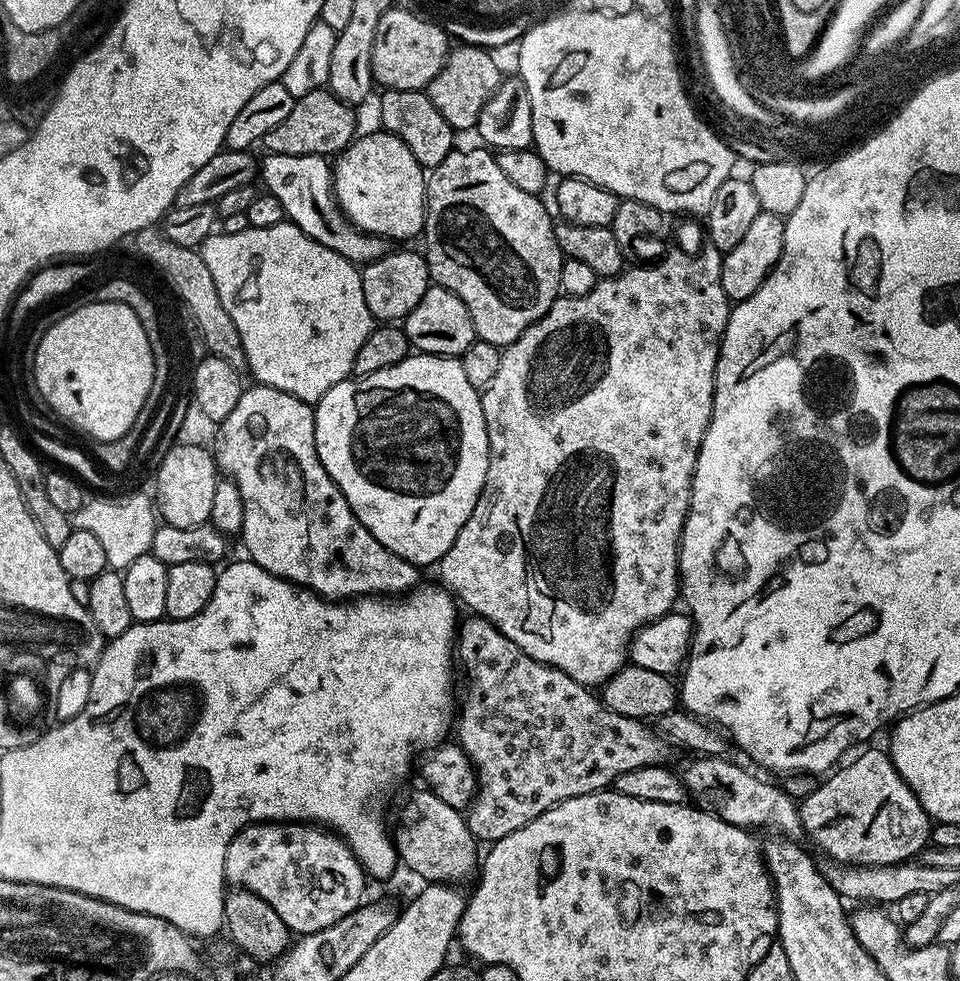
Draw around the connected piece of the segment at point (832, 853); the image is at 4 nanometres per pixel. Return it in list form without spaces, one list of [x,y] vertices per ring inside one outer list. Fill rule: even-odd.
[[[872,748],[861,756],[855,756],[848,765],[837,767],[824,778],[829,780],[821,779],[811,794],[799,801],[801,829],[806,836],[808,832],[809,838],[825,852],[823,855],[827,859],[840,864],[899,864],[919,857],[930,844],[933,821],[928,811],[922,802],[918,802],[902,774],[898,774],[891,755],[885,749],[883,752],[880,748]]]

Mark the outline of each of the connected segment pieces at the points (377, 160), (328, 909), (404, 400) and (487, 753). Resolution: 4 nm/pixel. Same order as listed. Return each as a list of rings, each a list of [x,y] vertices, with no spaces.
[[[377,130],[369,136],[361,135],[335,157],[332,169],[332,188],[336,191],[336,200],[344,211],[348,221],[364,232],[373,232],[375,236],[387,236],[399,242],[407,236],[419,237],[424,231],[424,210],[426,207],[426,172],[406,150],[406,146],[397,136]]]
[[[249,823],[248,827],[242,829],[232,839],[230,850],[226,850],[223,879],[229,885],[258,894],[258,898],[267,902],[278,913],[278,918],[286,922],[289,933],[300,936],[326,930],[326,926],[334,926],[334,922],[342,922],[346,914],[356,911],[366,900],[364,896],[366,873],[356,855],[348,849],[348,843],[327,827],[314,824]]]
[[[409,354],[398,366],[390,366],[386,370],[378,370],[378,374],[369,376],[358,376],[338,382],[330,390],[326,390],[324,397],[315,401],[314,411],[316,413],[316,425],[314,426],[314,438],[316,439],[316,449],[318,458],[330,474],[330,478],[342,490],[350,510],[398,558],[408,560],[417,566],[424,564],[439,565],[440,560],[454,546],[454,538],[458,538],[458,530],[470,518],[474,506],[480,497],[482,486],[486,482],[486,470],[488,469],[488,435],[486,434],[486,422],[482,414],[482,402],[480,401],[480,392],[474,386],[470,386],[470,381],[466,379],[466,373],[462,371],[459,359],[450,356],[429,356],[427,354]]]
[[[475,614],[465,617],[458,624],[454,656],[459,667],[464,667],[468,693],[454,720],[454,740],[475,767],[478,787],[466,809],[466,819],[477,841],[501,840],[563,800],[603,792],[626,770],[669,763],[673,745],[655,727],[610,710],[593,689],[574,682],[562,670],[530,658],[522,646],[514,646],[489,620]]]

